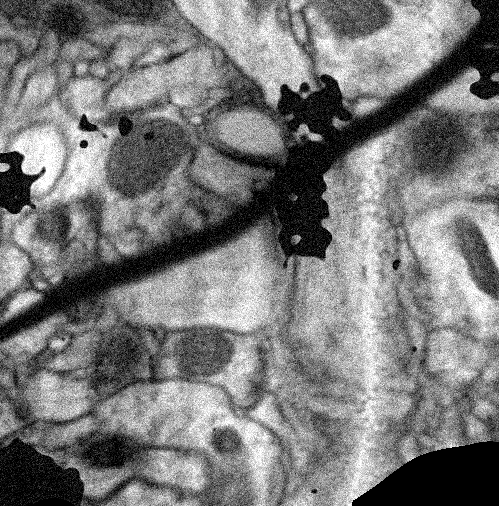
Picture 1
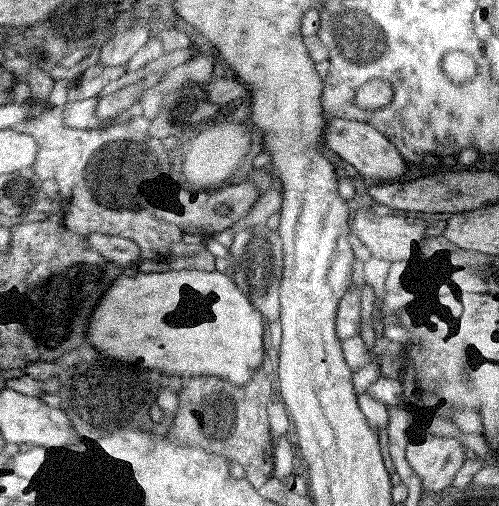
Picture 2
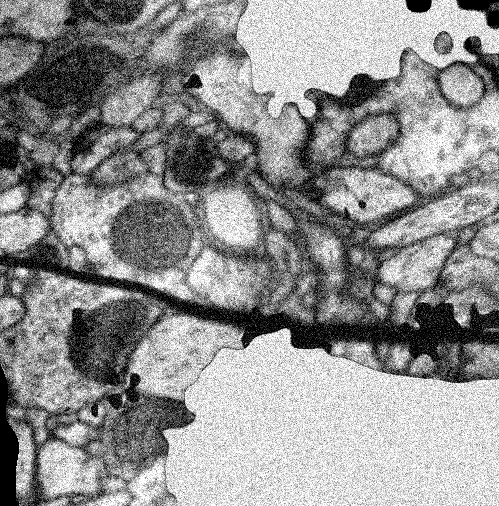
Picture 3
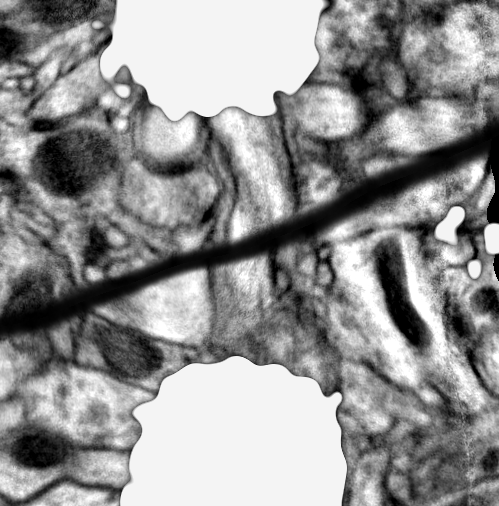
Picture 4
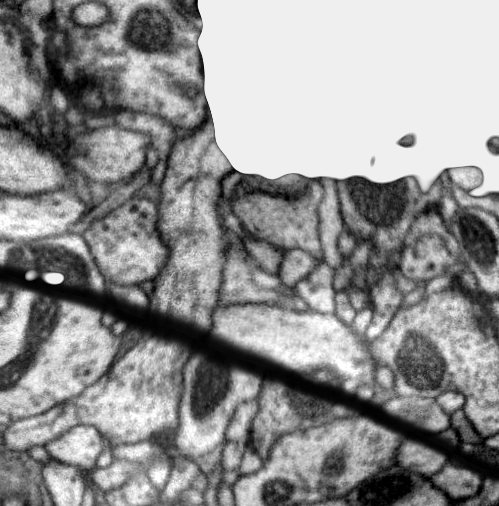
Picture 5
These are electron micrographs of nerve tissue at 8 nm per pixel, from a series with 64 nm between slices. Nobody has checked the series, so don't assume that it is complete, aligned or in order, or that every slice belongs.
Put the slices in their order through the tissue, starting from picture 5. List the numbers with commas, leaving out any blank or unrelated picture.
5, 4, 1, 2, 3

